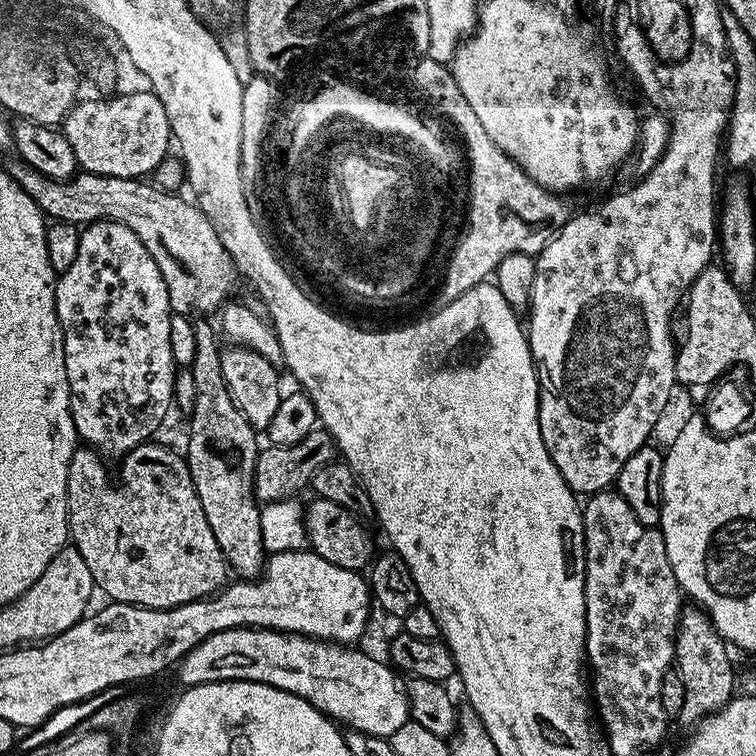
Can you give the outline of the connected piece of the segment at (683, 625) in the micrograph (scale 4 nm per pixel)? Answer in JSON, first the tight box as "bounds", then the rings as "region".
{"bounds":[675,606,738,730],"region":[[[688,606],[680,613],[680,624],[676,627],[675,671],[680,673],[682,686],[686,686],[686,702],[682,702],[682,710],[678,723],[684,730],[705,720],[722,706],[726,706],[738,688],[738,676],[732,669],[732,660],[728,657],[729,645],[718,634],[712,625],[712,619],[699,606]]]}

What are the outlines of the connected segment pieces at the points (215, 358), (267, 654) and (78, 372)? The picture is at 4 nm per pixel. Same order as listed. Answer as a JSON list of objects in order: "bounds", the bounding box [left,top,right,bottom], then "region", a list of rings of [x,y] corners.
[{"bounds":[186,318,266,580],"region":[[[208,318],[195,321],[194,330],[194,362],[190,365],[192,372],[192,421],[188,424],[188,452],[186,459],[190,478],[194,482],[194,490],[202,502],[202,510],[206,510],[206,522],[210,522],[210,530],[214,530],[214,538],[224,555],[224,562],[237,577],[255,580],[264,571],[266,549],[264,546],[264,523],[260,517],[262,511],[256,493],[252,491],[254,470],[256,469],[257,429],[246,422],[242,410],[234,406],[234,398],[230,398],[230,390],[226,386],[226,378],[222,378],[222,344],[216,341],[216,332]]]},{"bounds":[178,628,410,738],"region":[[[231,628],[210,634],[210,638],[190,649],[179,661],[178,669],[184,686],[239,680],[262,682],[310,702],[337,725],[389,738],[410,719],[408,693],[401,677],[383,659],[375,660],[358,649],[273,628]]]},{"bounds":[56,220,178,458],"region":[[[95,220],[80,232],[77,257],[71,263],[69,269],[59,273],[56,282],[56,313],[58,322],[62,326],[64,335],[64,361],[66,362],[66,378],[72,391],[72,417],[76,427],[77,437],[87,447],[96,449],[101,457],[116,456],[122,458],[130,450],[134,450],[140,444],[149,443],[152,436],[160,428],[160,423],[168,416],[172,408],[172,391],[176,388],[176,372],[178,365],[174,362],[174,354],[170,354],[170,322],[174,315],[172,303],[166,290],[166,282],[154,262],[154,258],[146,250],[142,238],[130,230],[130,226],[119,224],[116,220]]]}]

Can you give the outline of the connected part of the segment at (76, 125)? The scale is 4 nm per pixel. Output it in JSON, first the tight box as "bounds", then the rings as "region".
{"bounds":[62,88,172,179],"region":[[[148,88],[115,96],[100,98],[104,100],[81,99],[64,119],[62,131],[74,150],[77,165],[83,171],[94,173],[96,176],[141,179],[151,175],[169,155],[172,135],[166,108],[155,92]]]}

